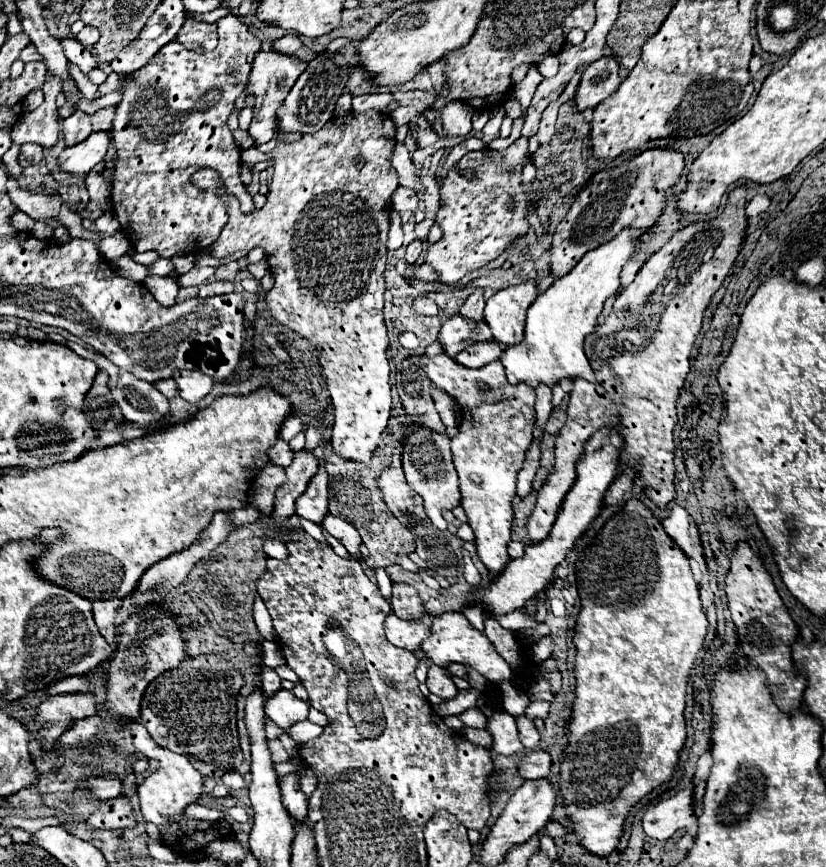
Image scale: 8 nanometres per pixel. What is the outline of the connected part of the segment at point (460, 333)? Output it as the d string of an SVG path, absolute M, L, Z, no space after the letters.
M452 315L440 329L438 341L444 347L444 353L456 357L458 351L476 341L492 339L492 331L486 321L470 321L462 315Z

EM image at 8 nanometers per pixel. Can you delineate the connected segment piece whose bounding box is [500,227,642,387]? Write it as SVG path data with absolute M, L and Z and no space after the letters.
M624 227L614 239L588 251L568 275L556 279L542 295L536 297L526 311L524 339L506 347L500 359L510 383L524 381L536 387L538 383L558 383L564 377L582 377L594 381L594 373L584 355L582 343L584 337L598 325L598 315L602 313L604 301L620 289L620 271L636 253L640 235L642 229Z

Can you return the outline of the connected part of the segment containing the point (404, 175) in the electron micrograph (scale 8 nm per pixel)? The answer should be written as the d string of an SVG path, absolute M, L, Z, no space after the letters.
M396 143L394 153L392 153L392 167L400 175L400 185L410 187L414 191L420 191L422 189L422 185L418 183L418 177L414 175L414 165L412 165L412 159L410 159L410 153L408 153L406 145Z

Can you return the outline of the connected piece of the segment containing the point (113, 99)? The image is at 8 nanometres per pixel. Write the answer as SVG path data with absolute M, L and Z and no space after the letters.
M113 91L104 95L104 97L100 97L100 99L96 99L93 102L86 101L86 99L82 99L82 105L84 105L84 109L102 109L102 107L106 107L108 105L117 105L122 99L122 91Z

